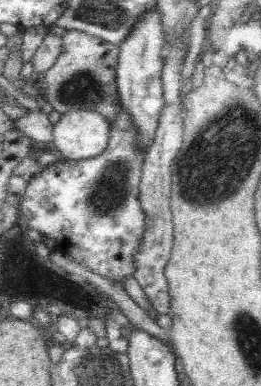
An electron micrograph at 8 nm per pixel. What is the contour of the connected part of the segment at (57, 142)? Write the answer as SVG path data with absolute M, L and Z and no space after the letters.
M78 109L61 114L53 125L52 145L64 158L79 160L102 155L109 142L109 123L97 111Z

